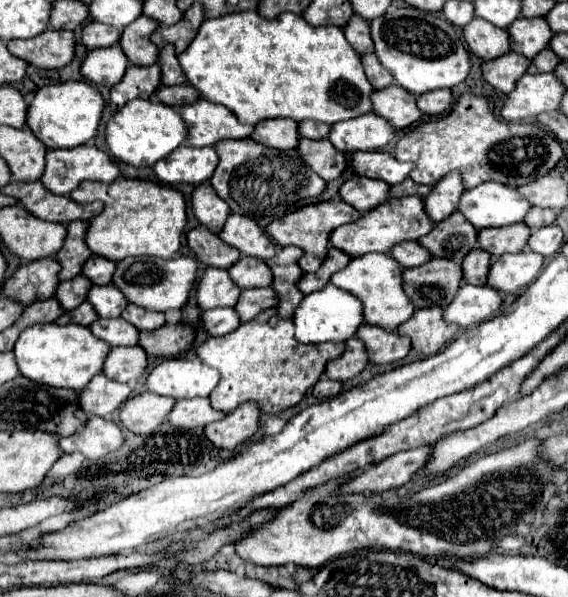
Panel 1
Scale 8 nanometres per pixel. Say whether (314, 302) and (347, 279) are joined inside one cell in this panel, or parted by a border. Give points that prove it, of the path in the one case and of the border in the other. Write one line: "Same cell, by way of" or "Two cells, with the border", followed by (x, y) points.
Two cells, with the border (329, 282), (359, 299), (362, 305), (364, 324)

